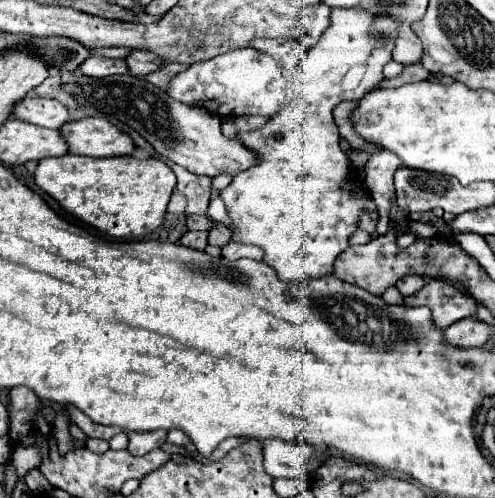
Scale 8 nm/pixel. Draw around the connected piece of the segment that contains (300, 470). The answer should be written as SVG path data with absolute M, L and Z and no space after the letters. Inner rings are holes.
M269 438L263 442L265 470L273 478L305 478L307 460L315 452L313 446L305 442L285 442Z

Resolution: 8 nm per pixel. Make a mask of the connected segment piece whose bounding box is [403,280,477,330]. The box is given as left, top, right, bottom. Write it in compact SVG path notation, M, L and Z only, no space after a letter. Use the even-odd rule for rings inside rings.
M427 280L427 284L417 294L407 296L403 304L407 308L427 306L431 310L433 324L441 330L477 312L477 302L473 298L463 296L457 288L439 280Z

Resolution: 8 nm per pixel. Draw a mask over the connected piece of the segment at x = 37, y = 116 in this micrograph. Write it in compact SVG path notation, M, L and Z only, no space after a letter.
M29 96L29 100L23 100L17 106L17 112L13 112L13 116L43 128L61 128L63 124L71 122L67 106L63 106L57 100L39 96Z

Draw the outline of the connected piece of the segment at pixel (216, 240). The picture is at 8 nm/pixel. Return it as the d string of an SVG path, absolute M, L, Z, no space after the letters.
M217 224L217 226L209 232L209 244L213 244L213 246L223 248L229 240L231 240L231 230L225 228L223 224Z

